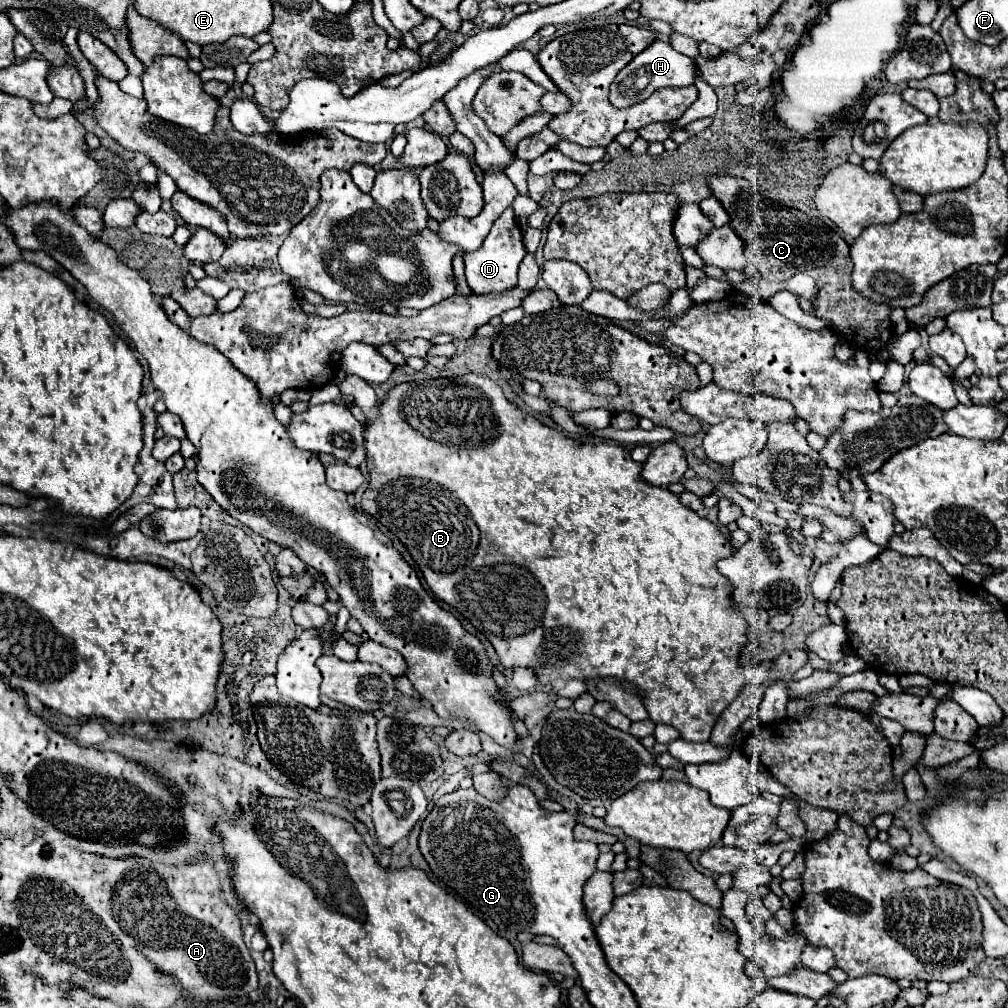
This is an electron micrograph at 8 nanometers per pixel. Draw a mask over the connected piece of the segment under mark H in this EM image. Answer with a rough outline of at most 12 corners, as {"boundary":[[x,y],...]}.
{"boundary":[[654,41],[610,85],[618,109],[694,83],[694,61]]}

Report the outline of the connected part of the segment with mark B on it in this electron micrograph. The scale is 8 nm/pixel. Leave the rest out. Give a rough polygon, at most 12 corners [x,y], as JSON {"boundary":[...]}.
{"boundary":[[476,373],[402,383],[362,509],[542,685],[710,739],[734,547]]}

